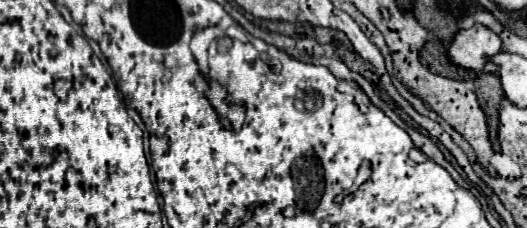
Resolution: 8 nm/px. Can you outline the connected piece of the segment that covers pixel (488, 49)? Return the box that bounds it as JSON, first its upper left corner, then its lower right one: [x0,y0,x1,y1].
[450,24,502,72]

